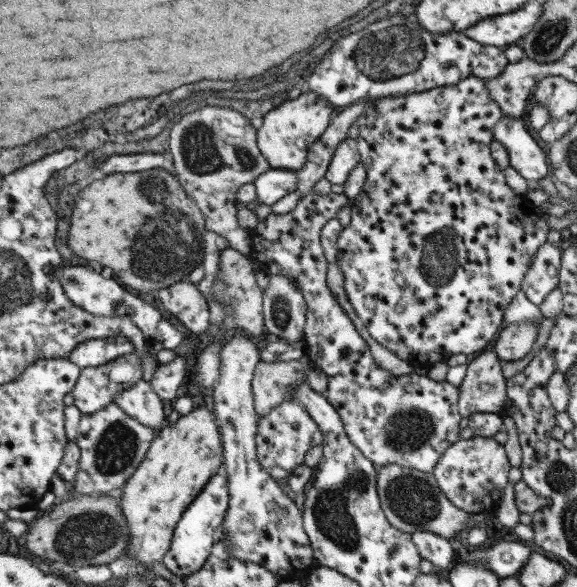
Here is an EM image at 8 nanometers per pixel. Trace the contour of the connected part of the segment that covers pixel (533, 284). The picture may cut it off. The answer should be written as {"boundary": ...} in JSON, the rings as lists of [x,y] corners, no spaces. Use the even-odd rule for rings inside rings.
{"boundary":[[[544,242],[536,249],[520,286],[526,300],[536,307],[557,288],[560,259],[561,249],[556,243]]]}

